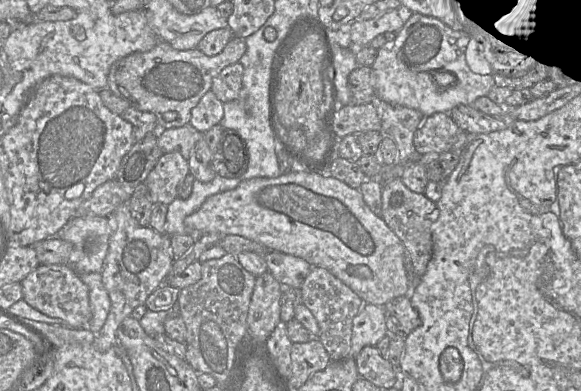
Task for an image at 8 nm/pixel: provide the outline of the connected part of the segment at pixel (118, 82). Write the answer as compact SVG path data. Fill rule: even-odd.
M233 36L222 52L207 56L198 48L177 50L167 42L159 42L145 52L135 52L117 60L111 66L107 77L107 88L130 106L155 114L158 131L179 128L190 122L191 111L200 99L211 90L214 77L225 67L240 61L246 52L245 40ZM175 111L178 118L166 122L164 113Z

